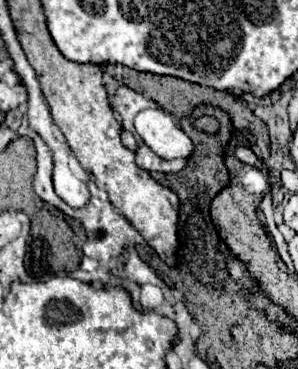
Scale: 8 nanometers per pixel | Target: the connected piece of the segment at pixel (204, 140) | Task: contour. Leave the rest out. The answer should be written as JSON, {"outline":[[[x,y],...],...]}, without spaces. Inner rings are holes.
{"outline":[[[198,105],[192,115],[188,117],[182,117],[180,119],[180,125],[182,129],[188,133],[188,137],[192,139],[194,143],[194,151],[192,153],[224,153],[224,145],[226,141],[230,139],[230,129],[232,129],[232,121],[228,117],[226,111],[222,111],[220,107],[212,107],[212,105]],[[202,115],[214,115],[220,123],[220,129],[218,133],[214,135],[208,135],[208,133],[202,133],[194,127],[194,121]]]}

